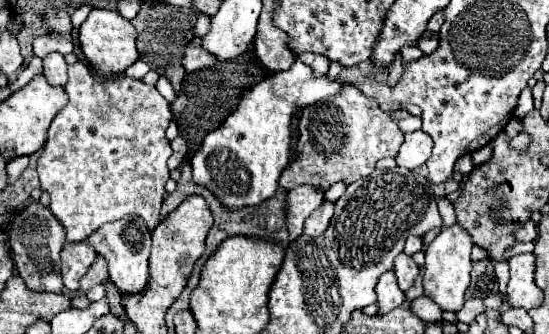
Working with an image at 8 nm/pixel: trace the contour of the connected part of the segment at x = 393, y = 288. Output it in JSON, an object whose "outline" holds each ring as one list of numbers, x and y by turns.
{"outline":[[387,271,379,277,379,283,375,287,377,291,377,303,379,303,379,313,389,313,395,307,399,307,405,301,405,293,397,285,397,275,395,271]]}

